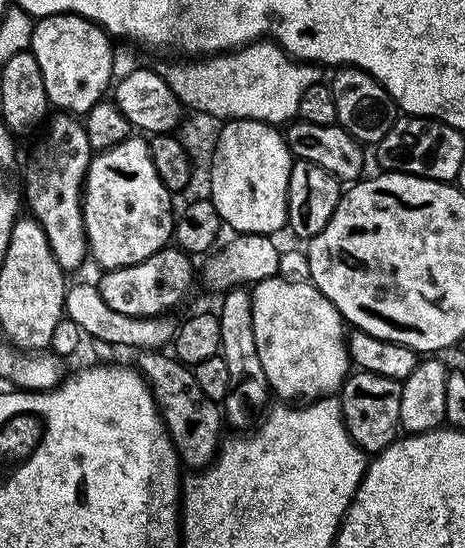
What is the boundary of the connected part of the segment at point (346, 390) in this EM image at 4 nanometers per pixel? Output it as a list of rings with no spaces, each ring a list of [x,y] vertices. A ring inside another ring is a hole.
[[[354,371],[347,376],[340,390],[342,418],[352,440],[363,453],[373,455],[387,449],[400,433],[401,380],[385,378],[384,375]]]

